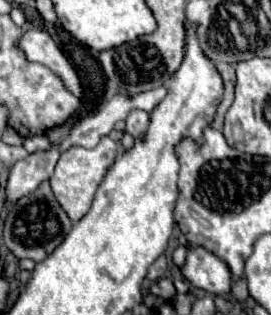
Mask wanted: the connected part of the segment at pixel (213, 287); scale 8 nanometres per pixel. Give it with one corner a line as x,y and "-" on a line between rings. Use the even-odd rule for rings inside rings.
193,247
187,251
181,273
193,287
213,295
227,295
231,291
233,281
227,265
203,247

